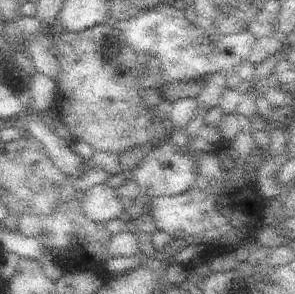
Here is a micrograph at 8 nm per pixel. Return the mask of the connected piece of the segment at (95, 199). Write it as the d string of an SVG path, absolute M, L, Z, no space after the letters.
M97 184L89 190L85 190L79 196L79 200L81 200L79 204L81 204L83 216L91 222L107 224L111 220L117 220L125 212L125 208L117 196L117 190L109 188L107 184Z

